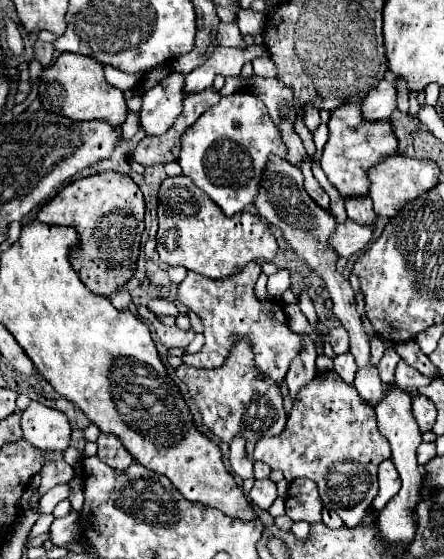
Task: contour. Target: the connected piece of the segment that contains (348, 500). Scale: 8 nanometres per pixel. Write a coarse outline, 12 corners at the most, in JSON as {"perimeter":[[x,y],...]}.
{"perimeter":[[336,371],[298,393],[254,461],[362,523],[390,443]]}

